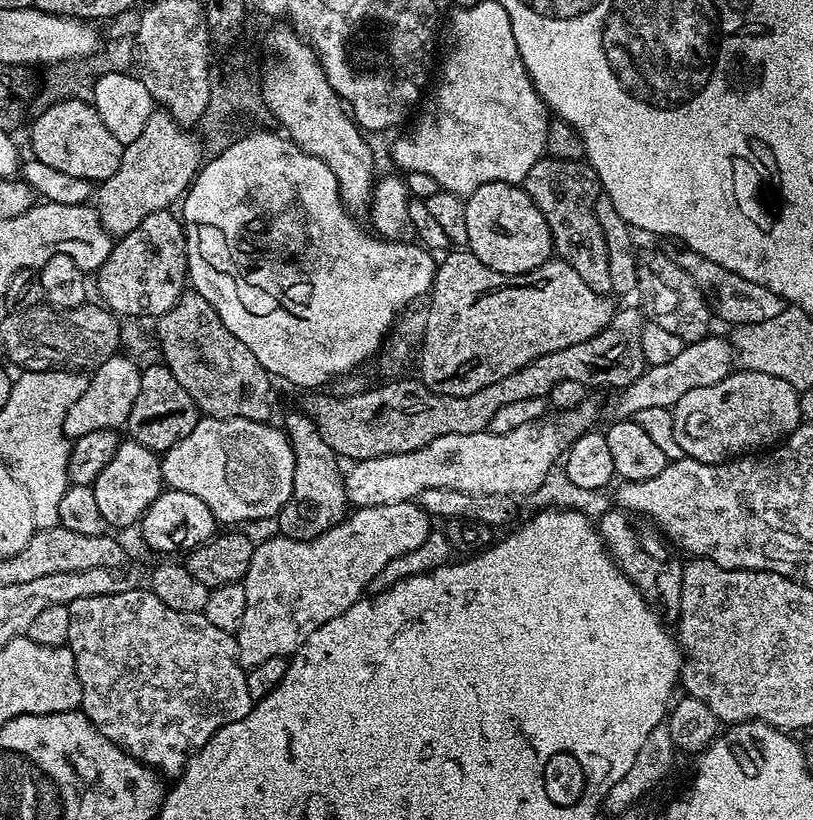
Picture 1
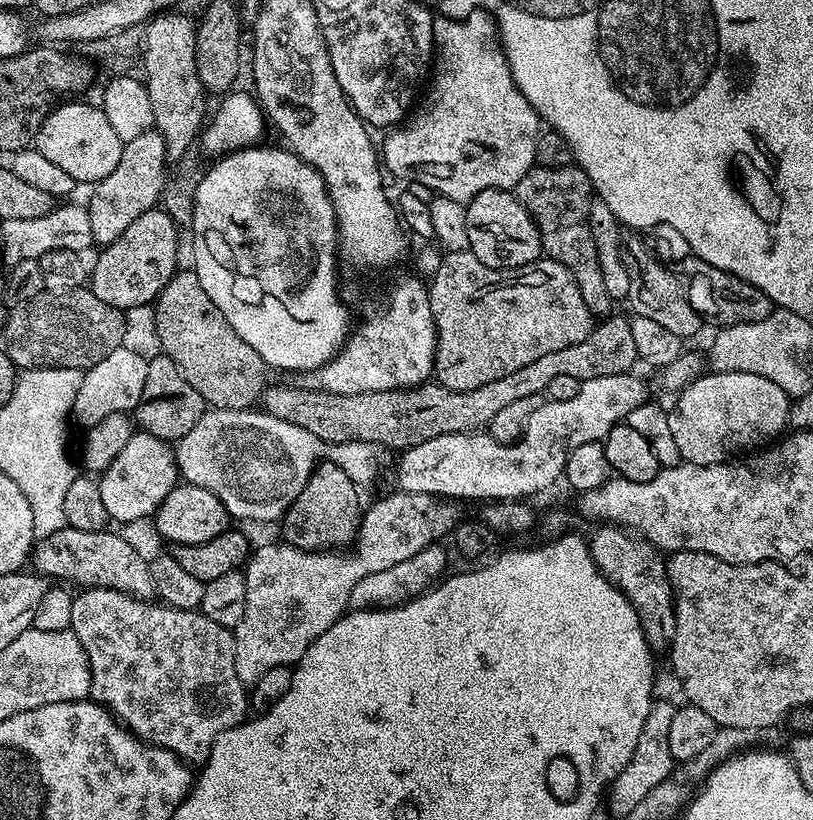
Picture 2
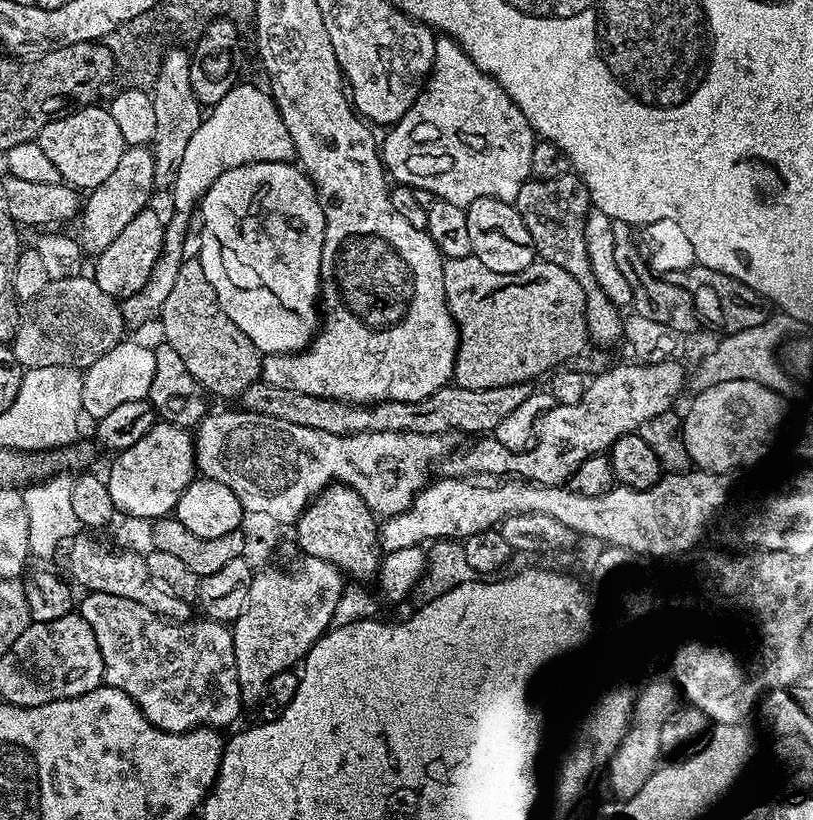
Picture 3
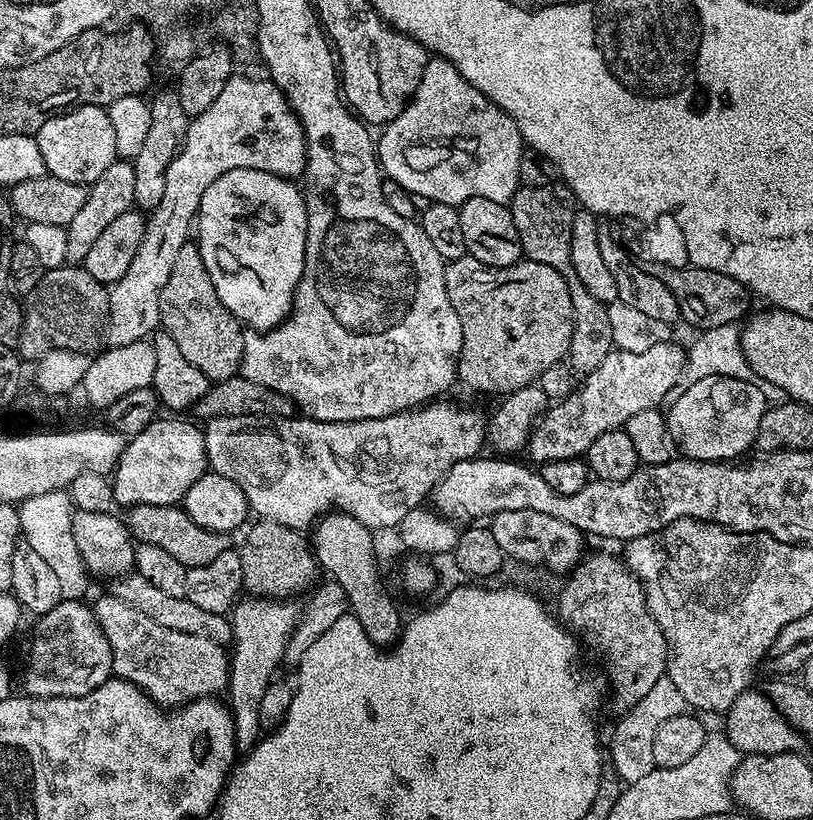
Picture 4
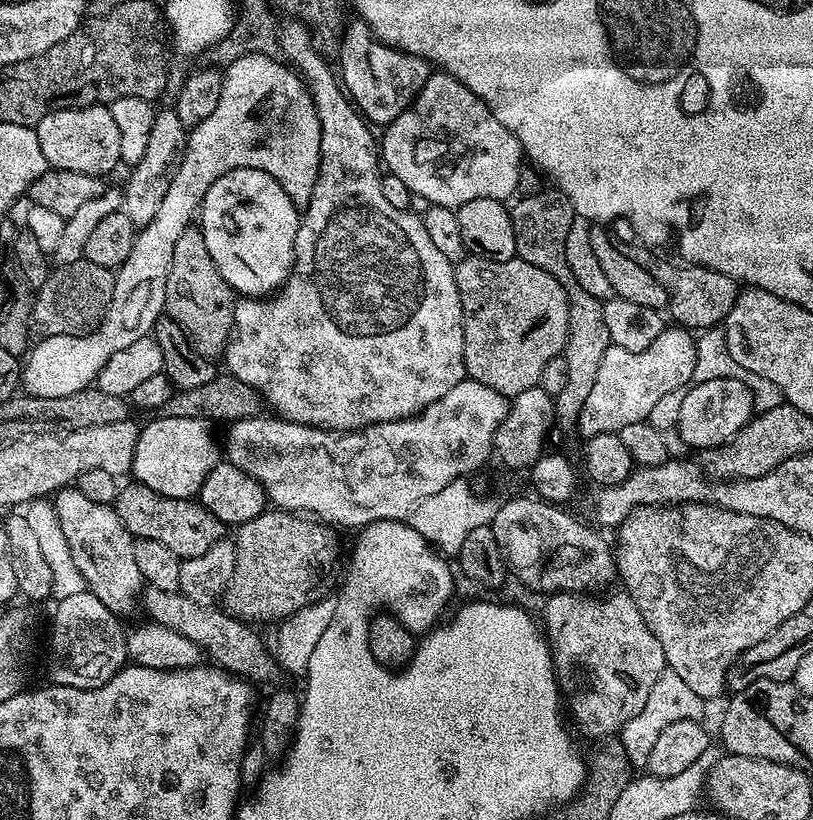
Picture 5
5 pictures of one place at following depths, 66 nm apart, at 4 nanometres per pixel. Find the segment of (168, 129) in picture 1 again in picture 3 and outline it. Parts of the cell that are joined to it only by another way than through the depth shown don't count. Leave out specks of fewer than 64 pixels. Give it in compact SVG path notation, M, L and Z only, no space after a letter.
M128 146L125 147L117 168L110 173L110 178L98 187L91 189L83 201L78 213L80 232L75 233L75 238L80 243L81 253L90 254L95 258L100 255L106 246L122 232L123 227L134 218L143 208L149 207L152 196L152 184L155 179L154 158L151 147Z

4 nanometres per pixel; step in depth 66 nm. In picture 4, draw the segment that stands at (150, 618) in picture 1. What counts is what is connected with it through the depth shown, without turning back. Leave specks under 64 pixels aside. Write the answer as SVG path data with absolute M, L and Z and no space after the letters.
M105 594L94 604L94 611L96 621L106 634L106 642L110 642L113 673L119 679L141 688L154 703L168 710L176 710L191 700L219 697L227 689L230 656L225 645L214 642L202 634L182 634L182 630L169 630L166 626L158 626L158 622L146 618L146 614L141 614L139 610L134 610L134 606L111 594Z

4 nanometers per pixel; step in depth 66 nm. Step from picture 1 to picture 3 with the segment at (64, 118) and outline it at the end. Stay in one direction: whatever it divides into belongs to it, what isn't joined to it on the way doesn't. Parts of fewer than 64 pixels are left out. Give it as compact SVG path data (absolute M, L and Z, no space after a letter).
M80 106L67 114L57 115L38 137L42 154L54 162L57 177L77 190L91 190L106 182L117 168L126 147L111 111L100 107Z

